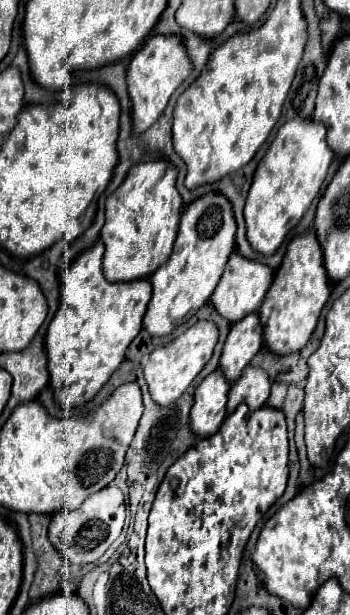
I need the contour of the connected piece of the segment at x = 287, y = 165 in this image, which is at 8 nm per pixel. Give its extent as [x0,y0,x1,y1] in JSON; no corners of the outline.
[245,119,333,255]

